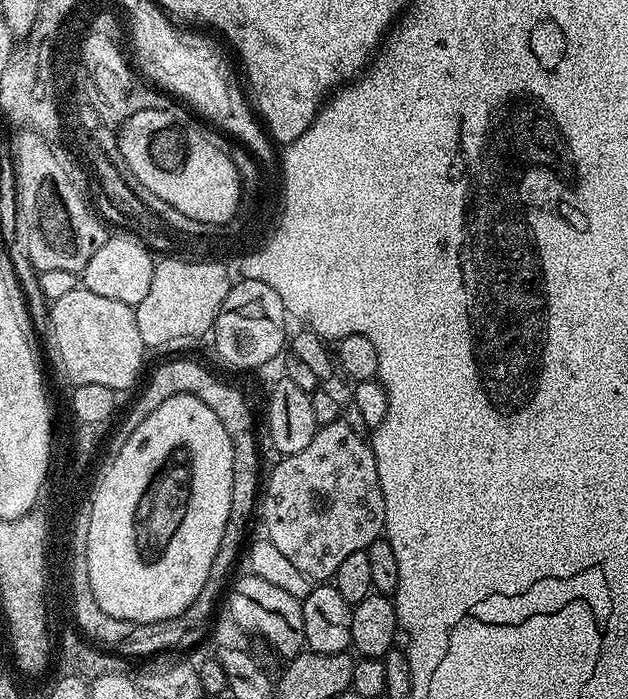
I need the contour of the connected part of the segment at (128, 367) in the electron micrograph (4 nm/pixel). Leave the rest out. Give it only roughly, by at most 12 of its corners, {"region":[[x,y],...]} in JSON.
{"region":[[77,286],[51,301],[69,385],[135,386],[133,305]]}

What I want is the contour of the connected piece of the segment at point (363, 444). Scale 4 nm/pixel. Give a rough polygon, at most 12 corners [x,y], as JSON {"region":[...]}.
{"region":[[341,419],[262,488],[267,540],[313,582],[384,531],[371,443]]}

